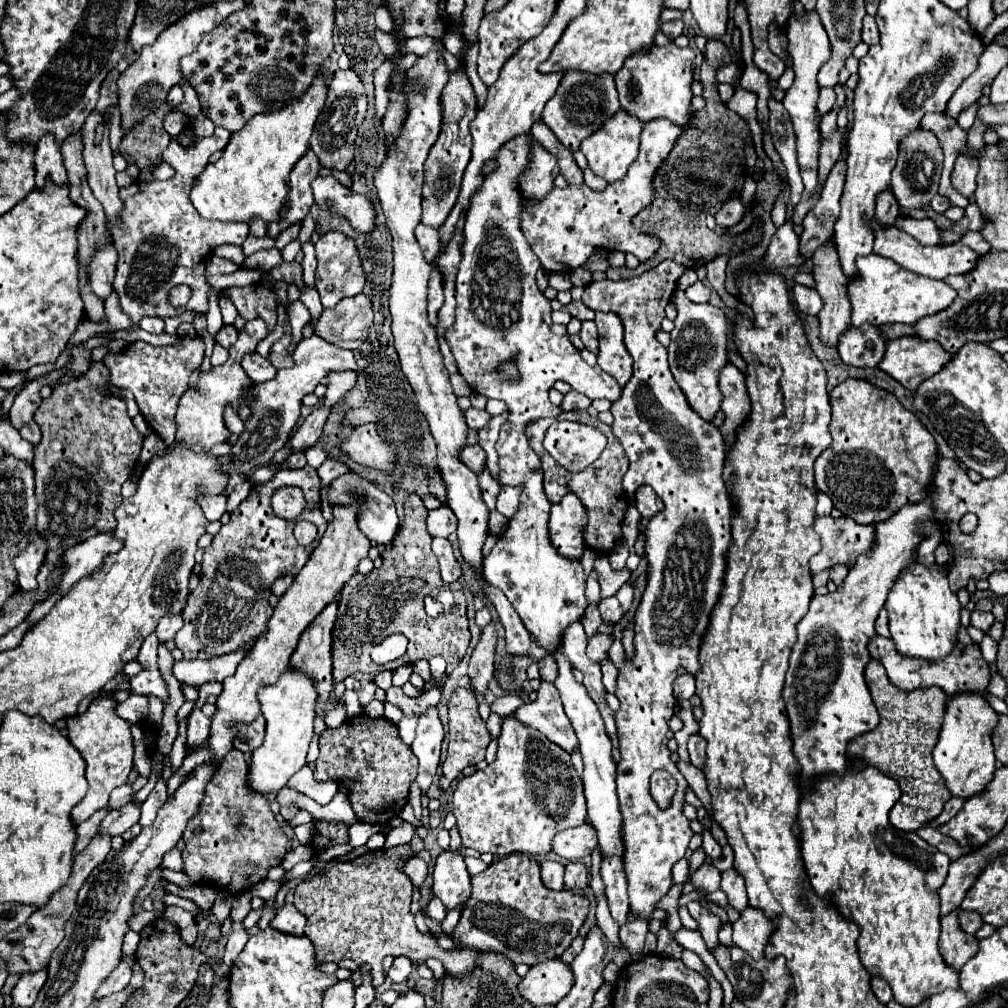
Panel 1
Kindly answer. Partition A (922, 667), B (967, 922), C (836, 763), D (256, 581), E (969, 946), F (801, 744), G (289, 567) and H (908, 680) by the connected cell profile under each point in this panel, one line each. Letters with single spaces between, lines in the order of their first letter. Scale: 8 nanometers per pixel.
A H
B
C F
D G
E

